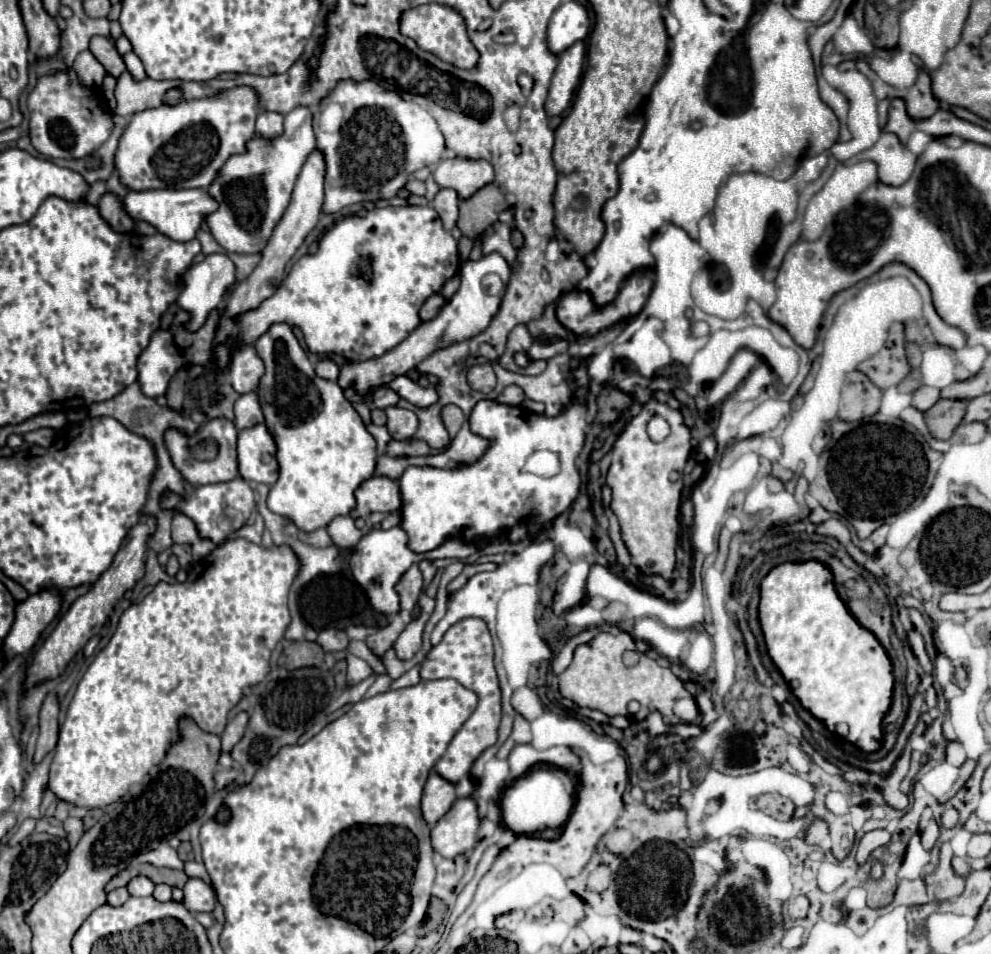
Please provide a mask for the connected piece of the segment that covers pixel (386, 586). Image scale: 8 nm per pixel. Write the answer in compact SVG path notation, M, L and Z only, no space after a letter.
M401 527L393 529L371 529L367 535L361 537L353 555L351 555L351 571L355 581L365 589L371 605L381 613L395 613L399 611L399 597L395 593L395 583L399 577L421 557L407 547L407 533Z

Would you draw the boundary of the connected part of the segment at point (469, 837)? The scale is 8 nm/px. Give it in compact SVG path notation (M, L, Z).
M457 799L453 807L431 827L431 845L443 857L455 857L475 847L479 827L475 799Z

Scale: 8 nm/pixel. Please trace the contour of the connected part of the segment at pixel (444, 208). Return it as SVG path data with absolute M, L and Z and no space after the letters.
M441 189L435 199L431 201L431 207L439 213L443 227L451 231L457 223L457 207L459 207L459 197L451 189Z

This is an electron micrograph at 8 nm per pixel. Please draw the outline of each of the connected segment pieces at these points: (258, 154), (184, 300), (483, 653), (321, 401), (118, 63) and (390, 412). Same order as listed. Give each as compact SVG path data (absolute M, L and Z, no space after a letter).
M295 107L291 113L285 115L285 129L281 135L277 137L261 137L255 135L247 141L247 149L243 153L231 155L227 159L227 163L219 169L217 177L213 179L213 183L209 185L207 193L219 203L219 209L209 213L205 217L215 241L225 249L225 251L235 251L235 253L259 253L263 251L267 239L271 237L271 231L275 229L275 225L279 223L279 219L283 217L289 199L291 199L291 191L293 185L299 177L299 171L303 167L303 163L307 161L307 157L311 155L311 151L315 151L315 133L313 133L313 125L311 125L311 111L307 107Z
M213 253L213 255L207 255L201 263L189 267L183 275L181 275L181 291L177 295L177 305L181 309L185 309L189 315L191 315L191 321L187 325L187 329L191 331L197 331L207 315L219 307L223 303L223 297L229 293L229 289L235 285L235 265L233 261L225 255L225 253Z
M477 617L461 619L459 623L455 623L445 633L441 643L433 645L431 651L425 655L419 675L421 675L421 679L453 677L463 687L475 691L477 697L479 697L477 709L463 723L463 727L457 731L457 735L449 743L447 751L443 753L443 757L433 767L449 783L457 783L459 777L469 773L473 761L487 747L495 745L497 729L499 729L499 721L501 721L501 687L499 687L499 679L497 679L497 673L495 673L495 667L493 667L493 641L491 641L487 623L483 619L477 619Z
M273 325L267 335L263 335L255 343L255 351L265 363L265 373L261 377L257 395L265 415L265 425L277 445L279 461L279 479L269 489L267 507L273 513L291 519L301 531L315 531L319 527L327 527L335 517L351 515L351 511L355 509L355 489L375 473L375 439L367 431L353 405L343 397L343 389L335 381L327 381L315 375L313 365L309 363L289 325Z
M95 37L95 39L91 39L91 47L89 49L95 55L95 59L105 67L107 75L119 77L125 71L125 63L123 63L121 55L115 51L113 43L107 37Z
M391 406L385 409L385 413L387 413L387 429L393 439L401 441L401 439L409 439L415 435L415 431L419 427L419 419L413 411Z

